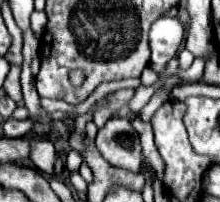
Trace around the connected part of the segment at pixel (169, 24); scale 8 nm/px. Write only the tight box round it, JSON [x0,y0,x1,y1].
[149,18,183,72]

